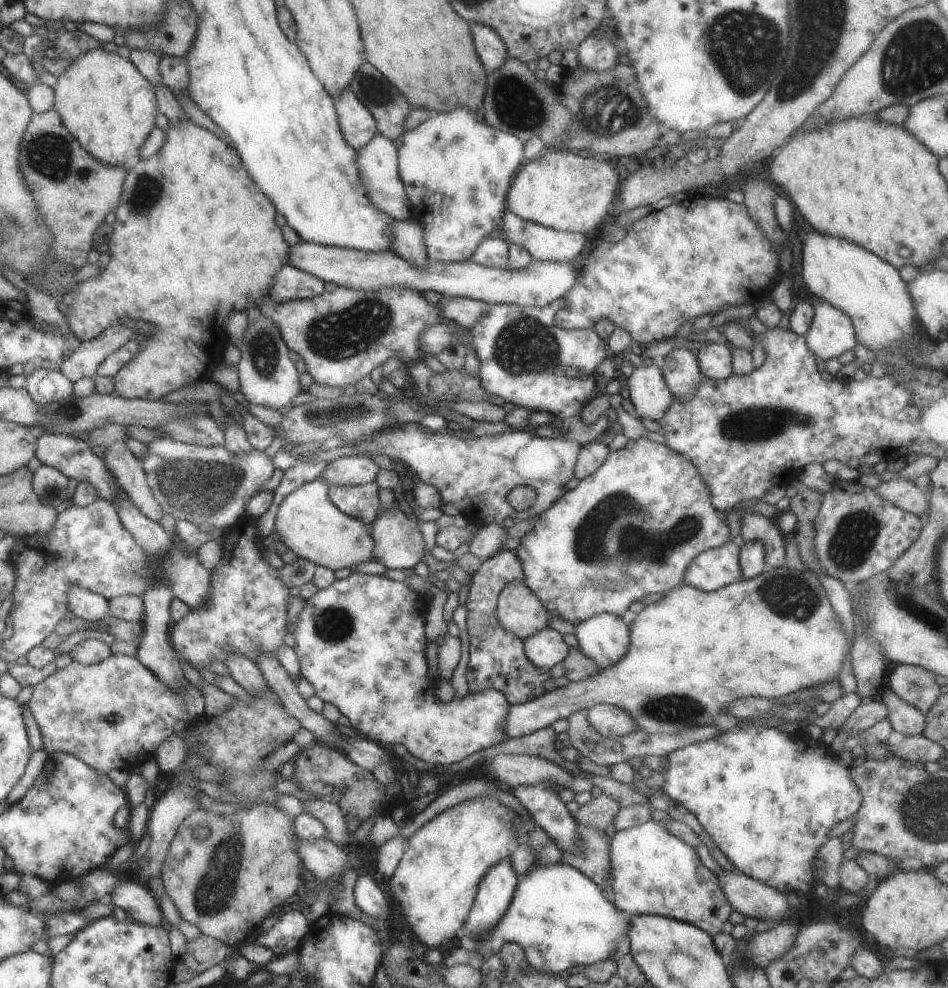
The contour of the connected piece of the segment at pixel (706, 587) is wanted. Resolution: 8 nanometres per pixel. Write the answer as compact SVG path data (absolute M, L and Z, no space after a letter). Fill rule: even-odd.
M727 539L722 545L704 550L685 567L683 582L702 591L714 591L740 579L740 546Z

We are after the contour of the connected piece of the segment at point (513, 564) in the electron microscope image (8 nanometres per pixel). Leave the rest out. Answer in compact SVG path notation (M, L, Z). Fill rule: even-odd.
M500 548L493 556L481 562L471 574L471 583L465 600L465 630L468 634L468 662L466 679L470 692L493 689L500 692L508 705L527 703L545 691L543 682L549 680L546 670L537 668L526 656L520 638L507 638L507 634L491 634L493 608L501 589L511 581L522 582L522 568L515 551Z

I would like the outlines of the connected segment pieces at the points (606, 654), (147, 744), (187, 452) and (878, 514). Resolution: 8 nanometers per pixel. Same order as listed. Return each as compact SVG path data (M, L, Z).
M599 613L574 626L578 651L599 669L611 666L626 653L629 629L620 617Z
M112 653L101 662L96 662L92 665L82 665L78 662L71 661L64 668L56 669L53 674L49 674L49 676L43 678L41 682L32 686L31 697L26 704L33 720L38 726L42 749L48 754L48 756L51 753L58 752L70 754L71 756L82 760L85 764L87 764L87 766L89 766L89 768L92 768L98 773L104 775L107 775L107 772L109 772L109 770L113 770L113 768L115 768L115 770L126 770L127 772L132 772L133 767L153 757L152 754L157 748L157 745L160 742L163 742L163 740L165 740L165 738L169 735L173 734L173 727L180 726L181 724L193 724L193 722L197 721L203 715L203 706L205 706L202 694L198 692L189 682L186 683L186 686L183 689L173 691L163 685L162 682L148 668L145 668L145 666L143 666L142 663L135 658L135 655L128 656Z
M169 437L154 438L143 446L143 456L134 460L142 468L160 509L171 514L175 521L189 521L196 527L208 524L227 528L243 514L249 498L270 478L274 469L263 451L256 449L235 456L223 445L188 445Z
M836 478L831 488L821 494L820 505L810 528L812 551L824 573L827 576L839 578L844 583L863 582L872 574L889 568L896 558L899 558L909 548L924 525L917 515L891 506L872 488L865 487L858 481L843 482Z

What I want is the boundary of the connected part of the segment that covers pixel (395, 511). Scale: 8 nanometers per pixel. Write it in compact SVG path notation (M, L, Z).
M396 490L396 505L383 511L378 511L376 517L370 522L372 538L372 560L380 562L389 569L398 568L407 570L413 568L426 552L423 537L418 529L418 522L410 515Z

